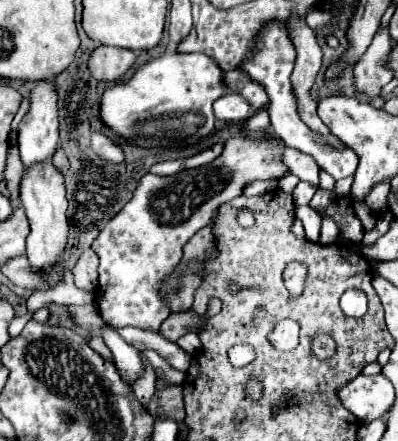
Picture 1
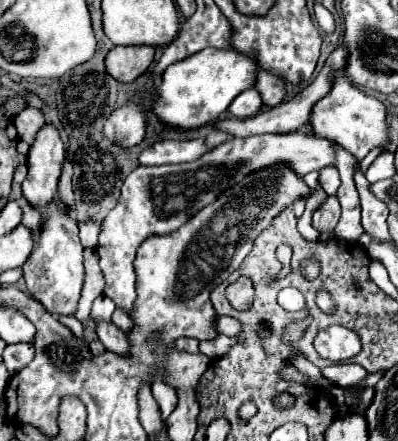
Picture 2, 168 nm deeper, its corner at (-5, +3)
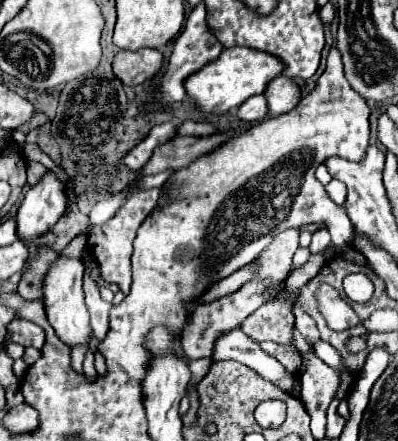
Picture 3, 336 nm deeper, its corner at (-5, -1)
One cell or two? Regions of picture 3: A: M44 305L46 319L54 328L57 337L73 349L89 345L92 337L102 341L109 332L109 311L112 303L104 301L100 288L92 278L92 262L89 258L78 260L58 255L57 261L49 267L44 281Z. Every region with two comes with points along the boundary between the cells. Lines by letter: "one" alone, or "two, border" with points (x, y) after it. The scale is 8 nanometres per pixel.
A: two, border (83, 260), (81, 286), (84, 293), (84, 303), (89, 315), (92, 336)

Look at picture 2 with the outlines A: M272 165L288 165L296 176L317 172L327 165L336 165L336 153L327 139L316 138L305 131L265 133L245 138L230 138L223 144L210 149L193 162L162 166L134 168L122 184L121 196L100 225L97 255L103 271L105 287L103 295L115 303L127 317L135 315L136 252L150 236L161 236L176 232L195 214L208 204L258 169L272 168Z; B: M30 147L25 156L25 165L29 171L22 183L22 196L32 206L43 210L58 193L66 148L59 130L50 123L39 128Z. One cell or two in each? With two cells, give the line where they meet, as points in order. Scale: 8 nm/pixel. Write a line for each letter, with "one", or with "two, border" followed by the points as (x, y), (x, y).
A: one
B: one

